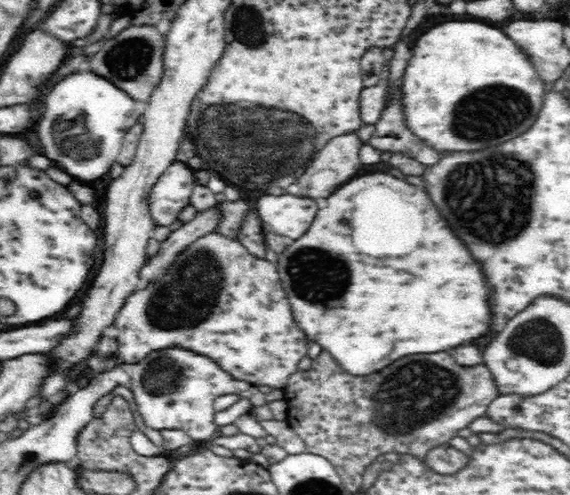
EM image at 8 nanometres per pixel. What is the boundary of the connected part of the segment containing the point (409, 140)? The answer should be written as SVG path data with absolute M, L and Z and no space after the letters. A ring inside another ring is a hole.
M397 88L391 100L385 102L381 117L375 122L373 135L366 140L366 144L374 146L378 150L392 150L396 152L408 152L418 140L406 127L402 116L402 101L400 90Z

